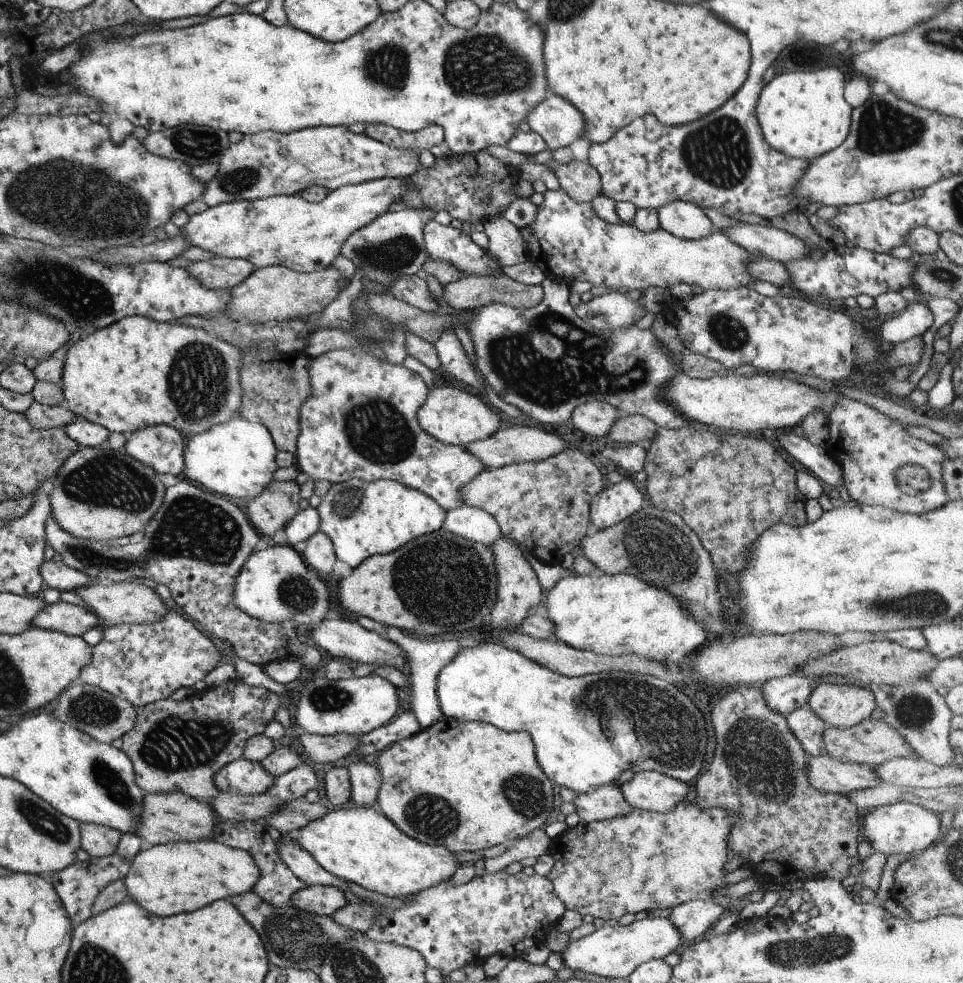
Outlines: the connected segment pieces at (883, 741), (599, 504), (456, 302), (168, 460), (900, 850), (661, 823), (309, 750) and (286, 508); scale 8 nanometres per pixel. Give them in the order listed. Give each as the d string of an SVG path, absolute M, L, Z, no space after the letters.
M883 718L863 720L850 728L828 725L823 739L827 754L843 763L867 764L876 768L892 759L919 758L919 754L910 746L904 735L894 730L893 726L890 726Z
M631 480L607 484L591 500L589 522L598 530L617 525L642 508L644 496Z
M504 272L496 276L492 275L491 277L468 275L442 286L442 300L456 311L472 311L492 303L500 303L519 309L529 309L542 302L543 294L544 291L541 284L527 285L514 280Z
M156 425L127 434L126 438L123 450L131 457L151 466L157 473L168 472L182 477L186 437L179 430Z
M904 801L866 811L864 825L862 828L864 838L870 842L874 851L881 852L887 857L890 854L919 853L941 835L940 815Z
M682 801L667 813L634 809L623 817L593 823L580 821L552 841L549 854L555 863L546 877L552 881L554 892L567 910L592 914L609 923L622 921L626 913L674 908L692 899L713 900L713 892L727 885L722 883L726 874L722 868L728 862L727 836L738 826L737 819L727 809L714 807L703 811L695 803Z
M340 733L337 735L302 734L300 742L306 750L306 756L310 762L326 764L346 758L359 747L359 742L364 735L349 735Z
M295 480L291 481L273 481L258 496L255 496L249 503L242 503L242 506L249 518L249 521L255 526L260 536L272 537L278 530L285 526L301 511L298 502L300 502L300 485Z

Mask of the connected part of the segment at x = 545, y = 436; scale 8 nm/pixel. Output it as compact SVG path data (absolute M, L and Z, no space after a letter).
M509 424L502 426L491 437L471 442L465 447L485 464L485 468L495 469L514 463L538 462L568 450L568 446L566 440L550 430L546 431L540 424L538 426Z

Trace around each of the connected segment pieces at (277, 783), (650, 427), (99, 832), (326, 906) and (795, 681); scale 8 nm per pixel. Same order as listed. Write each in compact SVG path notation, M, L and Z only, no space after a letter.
M304 763L277 776L266 794L283 801L291 801L304 797L306 792L316 788L318 788L318 776L314 769Z
M622 415L622 418L615 421L607 436L616 442L640 445L644 441L653 441L658 432L657 428L657 424L645 416Z
M81 823L81 848L91 857L107 857L117 852L121 832L96 823Z
M315 885L300 889L291 896L290 902L298 909L326 916L349 904L347 894L334 885Z
M796 671L769 680L761 689L766 702L773 708L773 711L778 711L786 716L807 704L809 696L814 690L812 687L814 680L814 677L802 671Z

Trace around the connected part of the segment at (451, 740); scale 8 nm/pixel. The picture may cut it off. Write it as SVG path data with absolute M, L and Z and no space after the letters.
M443 716L440 720L432 724L432 726L422 729L418 734L402 739L400 742L386 748L386 750L374 758L374 762L380 770L383 780L376 802L378 810L409 837L423 843L445 846L453 853L482 852L485 848L492 848L496 844L509 844L514 840L522 839L533 830L544 828L557 812L557 786L554 785L540 768L532 737L526 731L505 731L490 723L480 721L460 722L460 720Z

